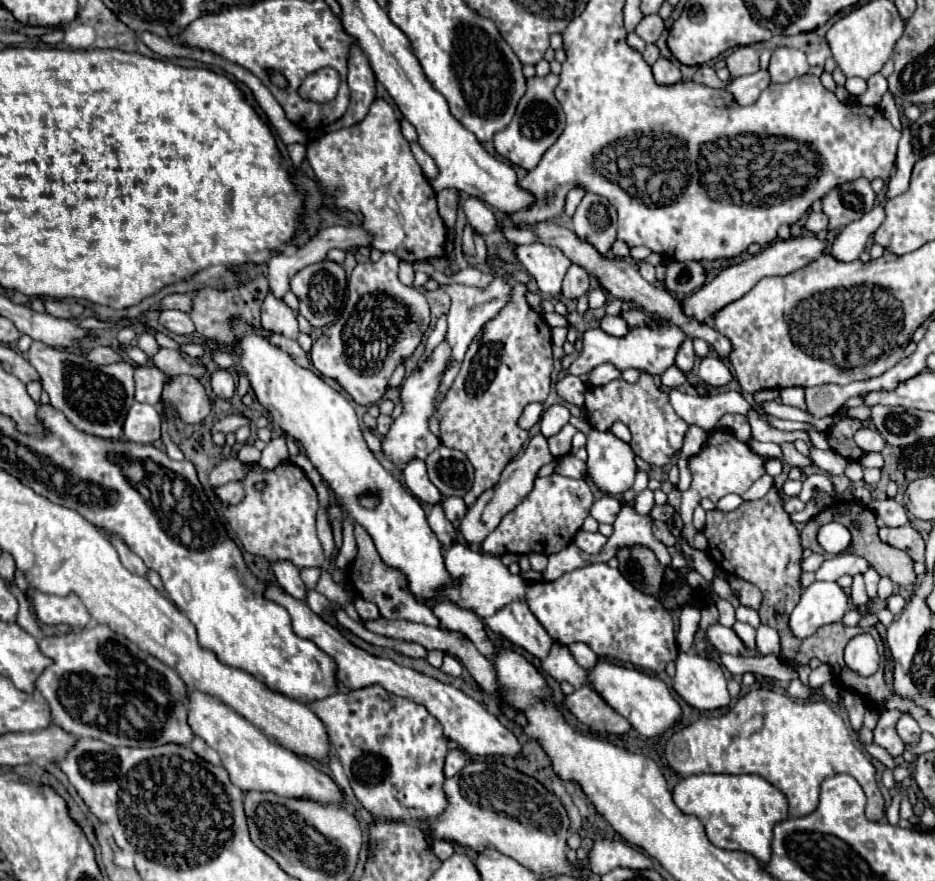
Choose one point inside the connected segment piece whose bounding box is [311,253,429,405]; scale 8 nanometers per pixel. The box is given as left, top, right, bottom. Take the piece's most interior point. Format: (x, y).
(383, 320)

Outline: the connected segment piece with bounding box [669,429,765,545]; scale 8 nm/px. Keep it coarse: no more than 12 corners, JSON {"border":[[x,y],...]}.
{"border":[[715,429],[689,459],[687,491],[669,505],[693,545],[693,509],[703,497],[743,495],[765,471],[763,457]]}

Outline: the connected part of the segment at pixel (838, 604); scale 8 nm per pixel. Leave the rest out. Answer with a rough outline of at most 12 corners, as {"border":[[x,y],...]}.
{"border":[[837,583],[801,591],[789,627],[803,639],[841,621],[849,597]]}

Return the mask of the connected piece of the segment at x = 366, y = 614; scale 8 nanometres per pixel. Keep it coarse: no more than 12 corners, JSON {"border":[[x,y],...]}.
{"border":[[355,597],[355,609],[361,619],[381,617],[375,603]]}

